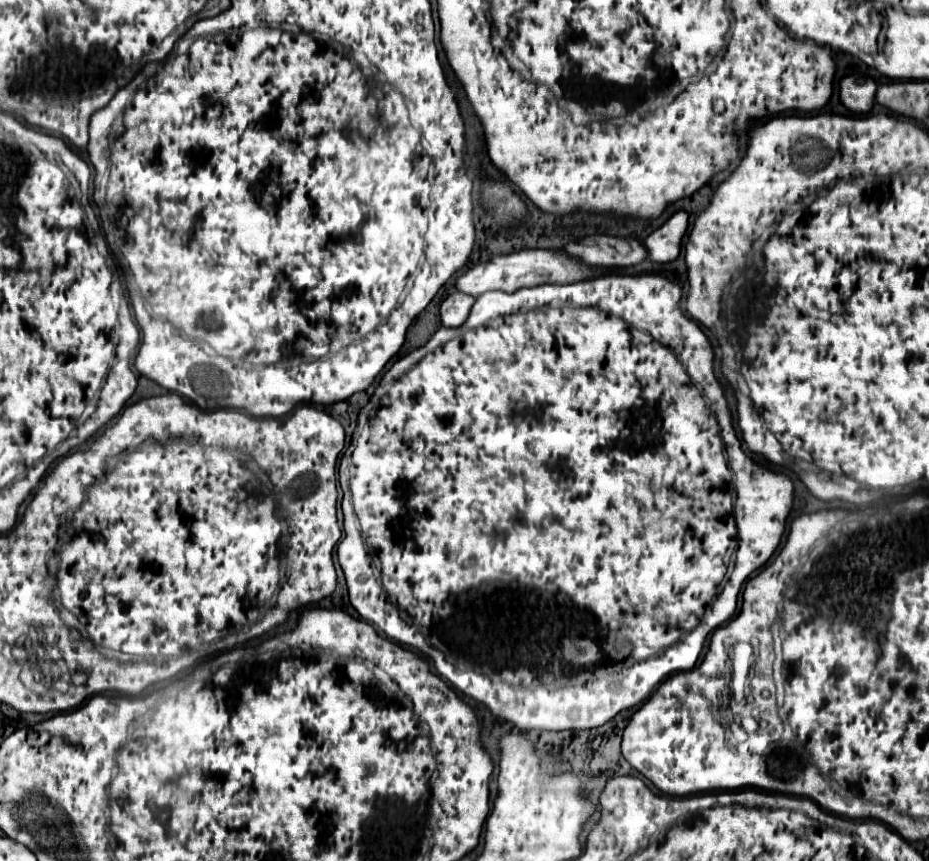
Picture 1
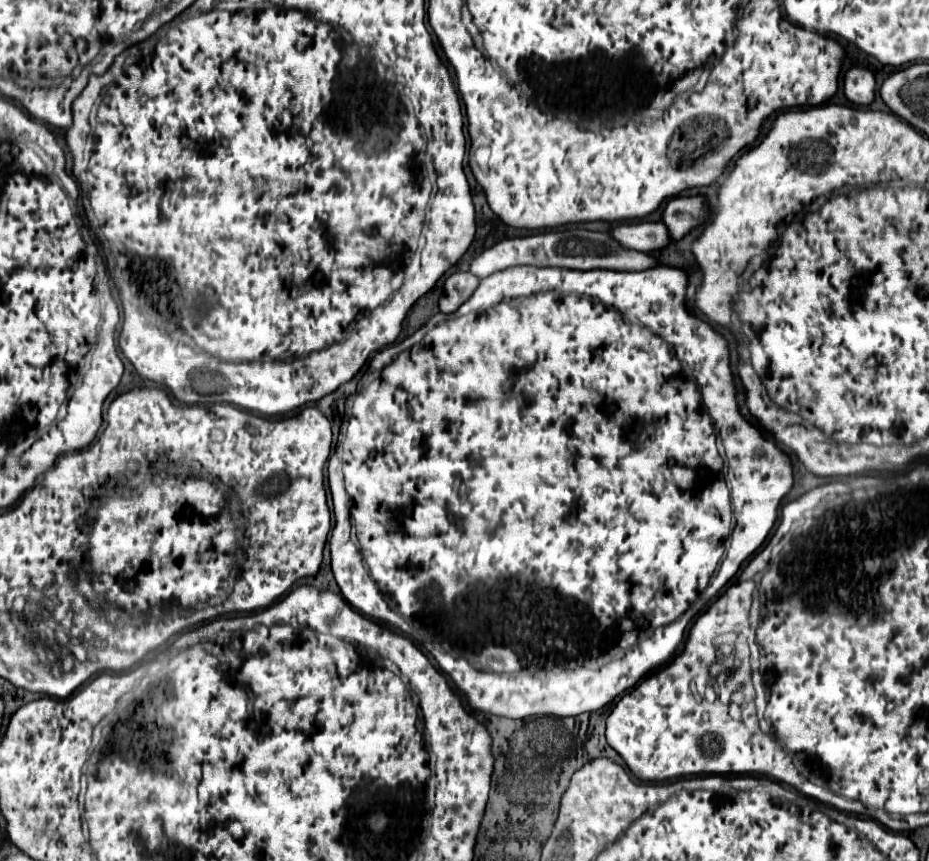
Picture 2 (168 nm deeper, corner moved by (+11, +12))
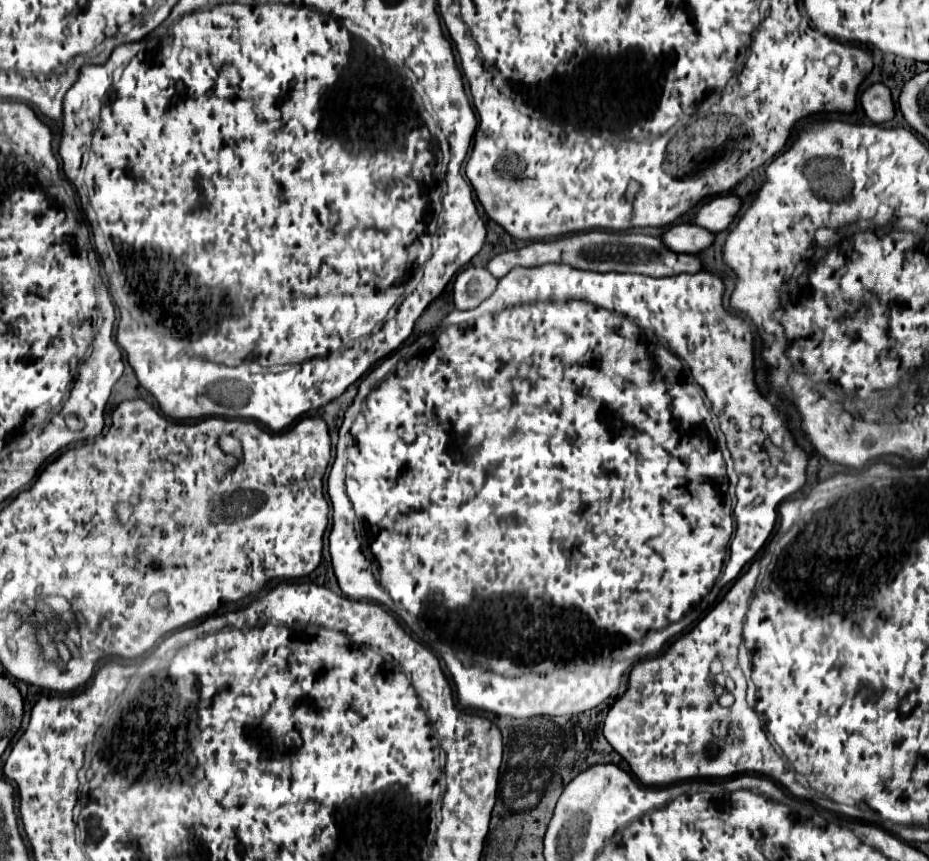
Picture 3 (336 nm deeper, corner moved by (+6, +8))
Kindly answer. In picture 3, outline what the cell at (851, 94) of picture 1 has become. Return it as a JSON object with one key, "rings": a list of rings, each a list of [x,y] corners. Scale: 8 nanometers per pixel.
{"rings":[[[875,83],[863,93],[861,105],[873,123],[885,123],[895,117],[895,103],[891,91],[883,83]]]}

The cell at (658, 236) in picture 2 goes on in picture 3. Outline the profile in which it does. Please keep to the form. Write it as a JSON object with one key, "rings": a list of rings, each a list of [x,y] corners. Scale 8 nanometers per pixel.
{"rings":[[[673,225],[661,239],[667,247],[671,247],[671,251],[701,253],[703,249],[713,245],[715,233],[709,233],[699,225]]]}

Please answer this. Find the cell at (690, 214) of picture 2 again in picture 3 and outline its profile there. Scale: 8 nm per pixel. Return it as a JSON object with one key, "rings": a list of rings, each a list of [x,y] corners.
{"rings":[[[737,195],[715,197],[697,211],[693,223],[701,225],[713,233],[719,233],[731,225],[731,221],[739,213],[739,209],[741,209],[741,199]]]}

